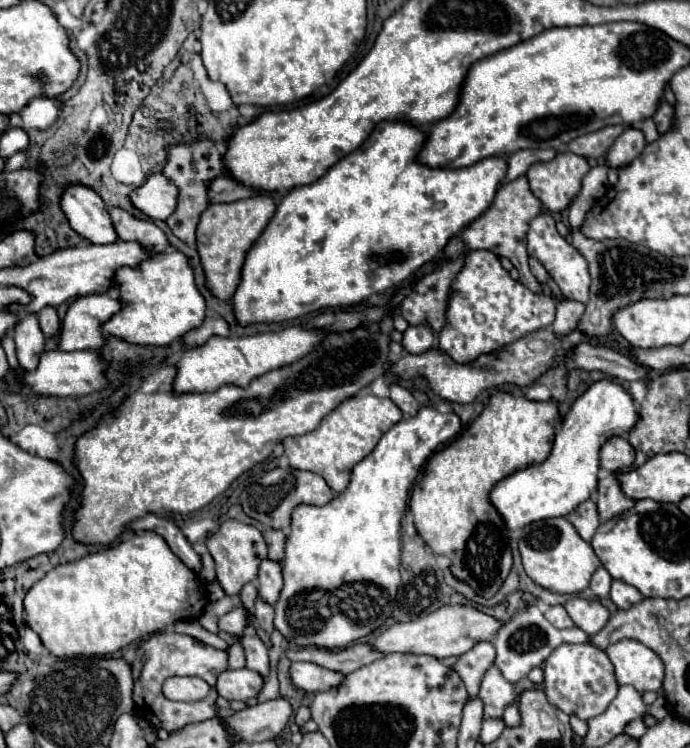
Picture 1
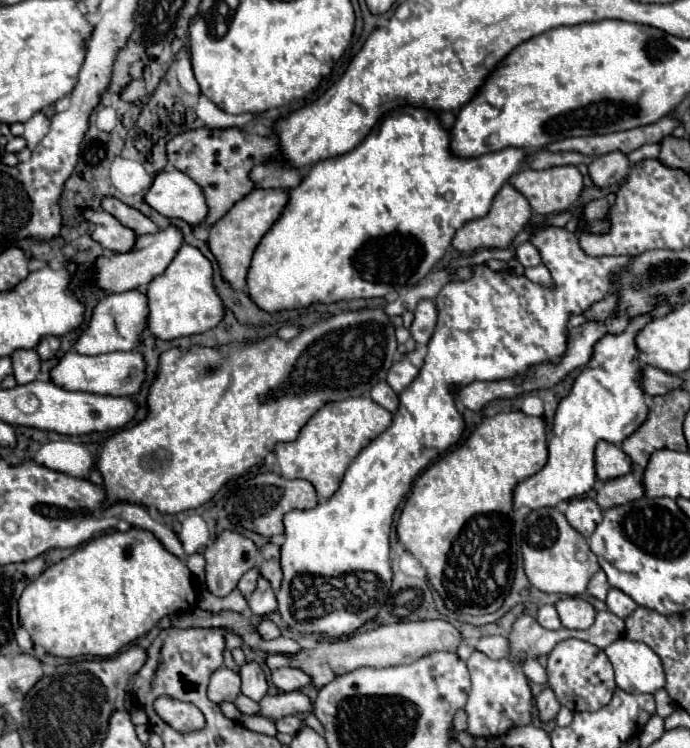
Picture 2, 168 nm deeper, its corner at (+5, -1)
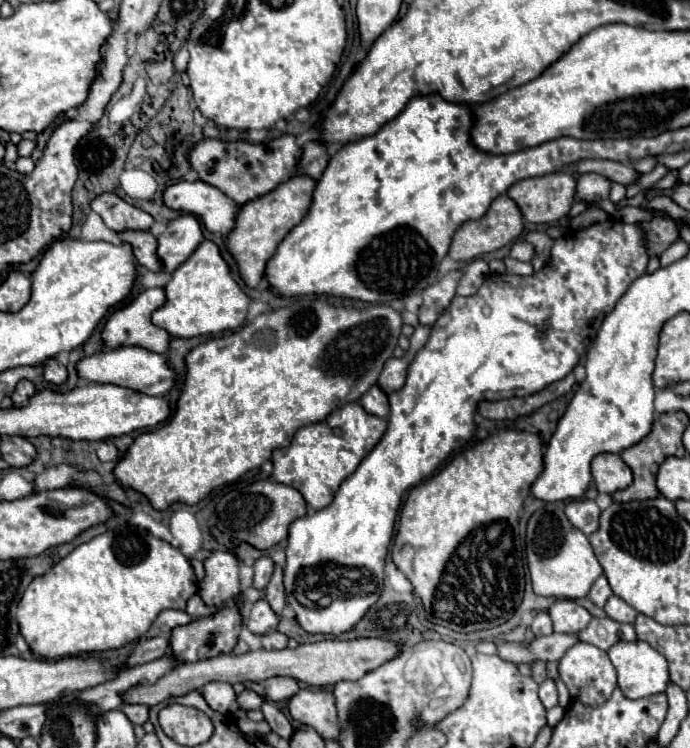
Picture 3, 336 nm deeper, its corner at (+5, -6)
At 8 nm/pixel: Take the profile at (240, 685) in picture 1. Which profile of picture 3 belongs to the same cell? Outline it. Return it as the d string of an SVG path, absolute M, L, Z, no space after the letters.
M207 683L201 687L201 693L209 707L219 713L235 713L239 709L237 697L229 683Z

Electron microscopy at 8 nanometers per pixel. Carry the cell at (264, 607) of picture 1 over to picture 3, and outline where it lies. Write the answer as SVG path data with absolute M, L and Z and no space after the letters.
M269 631L261 637L261 643L263 643L263 649L271 651L271 649L285 649L287 647L287 637L279 631Z

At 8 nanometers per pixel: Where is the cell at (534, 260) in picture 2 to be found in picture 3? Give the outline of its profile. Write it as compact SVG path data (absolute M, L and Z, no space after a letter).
M533 231L533 233L527 233L525 241L529 241L533 247L535 247L535 269L541 271L545 267L545 261L549 257L549 251L551 251L551 245L553 245L553 239L547 237L543 231Z

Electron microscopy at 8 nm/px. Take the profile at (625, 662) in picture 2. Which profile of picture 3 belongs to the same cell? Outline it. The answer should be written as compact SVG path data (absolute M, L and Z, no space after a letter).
M633 641L633 643L617 643L607 651L611 663L617 669L617 683L619 689L627 699L641 699L649 695L663 693L669 685L669 673L667 673L667 659L657 653L649 643Z

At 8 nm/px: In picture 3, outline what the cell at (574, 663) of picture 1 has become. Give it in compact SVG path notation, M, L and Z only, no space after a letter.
M575 643L559 661L559 677L561 681L567 685L569 695L573 701L579 701L585 707L599 707L601 703L605 703L613 689L617 687L617 673L613 663L609 661L607 653L603 653L601 649L597 649L595 645L589 643Z

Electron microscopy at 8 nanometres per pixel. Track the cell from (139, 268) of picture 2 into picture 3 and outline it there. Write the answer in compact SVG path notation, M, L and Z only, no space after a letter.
M179 215L169 221L167 229L157 237L157 257L165 263L165 271L173 273L203 241L201 223L193 215Z

